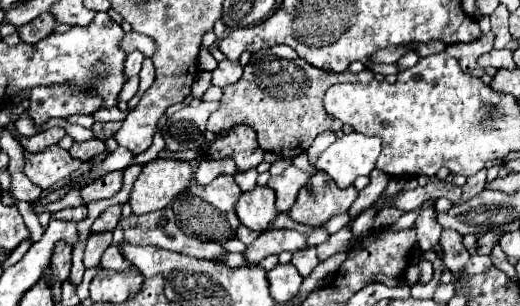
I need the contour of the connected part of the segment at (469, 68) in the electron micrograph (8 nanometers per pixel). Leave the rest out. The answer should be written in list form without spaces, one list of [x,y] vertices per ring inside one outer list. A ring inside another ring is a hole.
[[[483,34],[479,40],[471,42],[471,44],[461,44],[461,42],[459,44],[451,44],[451,46],[447,46],[445,52],[459,60],[459,64],[461,64],[465,74],[481,78],[485,74],[485,70],[477,64],[477,58],[481,54],[493,50],[493,38],[495,38],[493,34]]]

